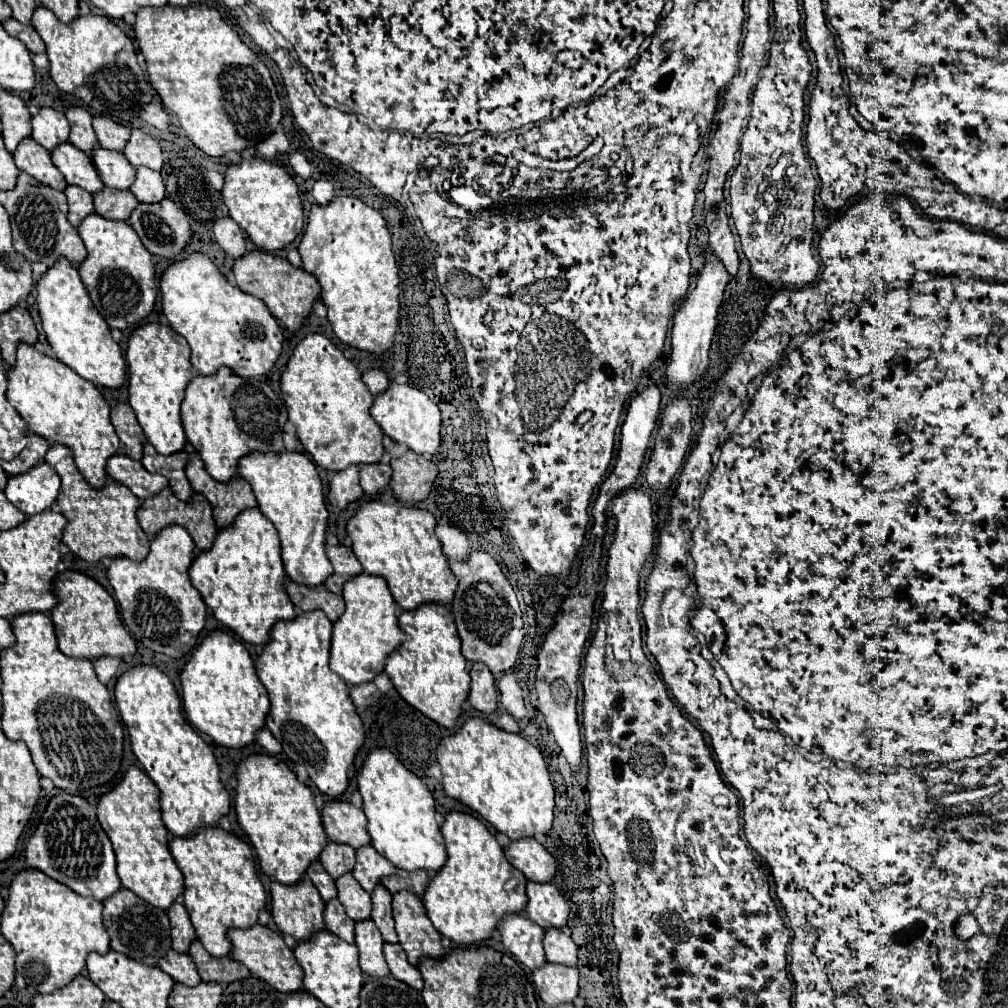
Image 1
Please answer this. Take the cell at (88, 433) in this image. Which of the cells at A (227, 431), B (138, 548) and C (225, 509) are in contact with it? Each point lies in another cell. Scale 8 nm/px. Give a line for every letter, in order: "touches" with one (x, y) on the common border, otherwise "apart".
A: apart
B: touches (78, 469)
C: apart

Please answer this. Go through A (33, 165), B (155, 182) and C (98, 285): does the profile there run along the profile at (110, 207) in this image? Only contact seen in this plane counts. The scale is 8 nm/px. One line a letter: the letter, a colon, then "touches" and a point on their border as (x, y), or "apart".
A: apart
B: touches (134, 195)
C: touches (110, 219)

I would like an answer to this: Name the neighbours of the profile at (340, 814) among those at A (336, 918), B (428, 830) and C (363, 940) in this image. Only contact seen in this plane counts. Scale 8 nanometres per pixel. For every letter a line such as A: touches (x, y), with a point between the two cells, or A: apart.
A: apart
B: touches (366, 826)
C: apart

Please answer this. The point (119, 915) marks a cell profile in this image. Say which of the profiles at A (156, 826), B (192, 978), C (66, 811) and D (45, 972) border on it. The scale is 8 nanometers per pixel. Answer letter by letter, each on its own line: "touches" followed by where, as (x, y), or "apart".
A: touches (144, 899)
B: touches (163, 957)
C: touches (113, 895)
D: touches (105, 926)

